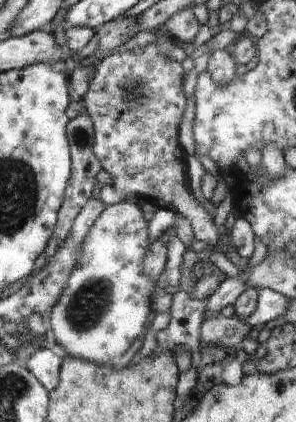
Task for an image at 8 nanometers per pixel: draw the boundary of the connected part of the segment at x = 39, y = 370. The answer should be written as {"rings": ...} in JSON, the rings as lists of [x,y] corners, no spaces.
{"rings":[[[41,348],[28,359],[25,367],[50,392],[58,387],[62,367],[62,355],[50,349]]]}

